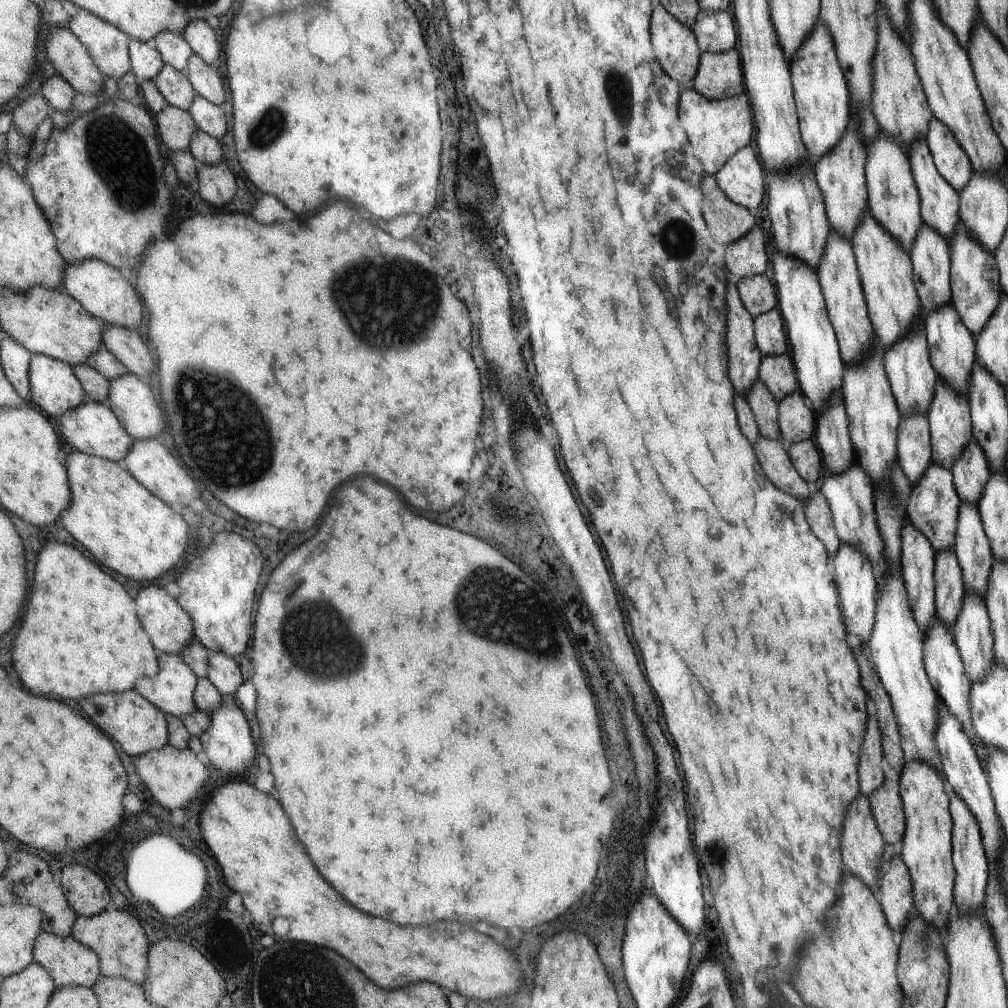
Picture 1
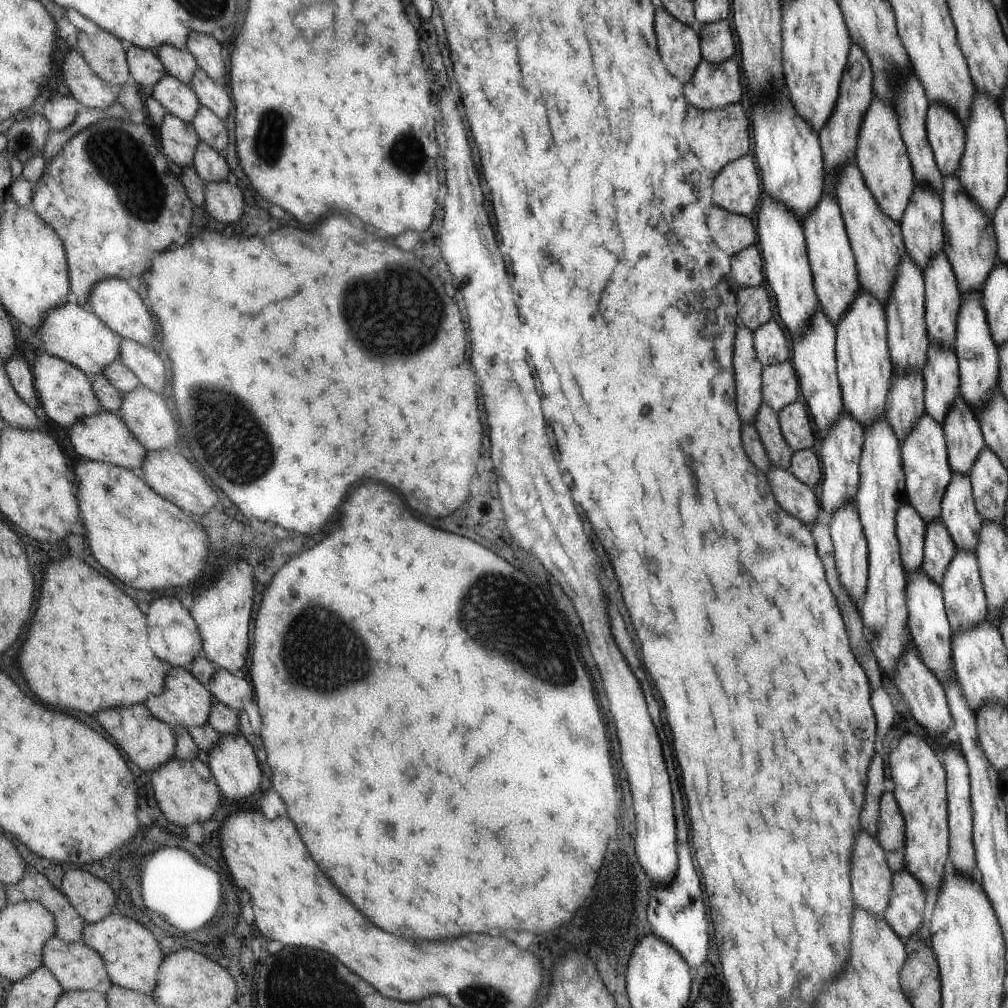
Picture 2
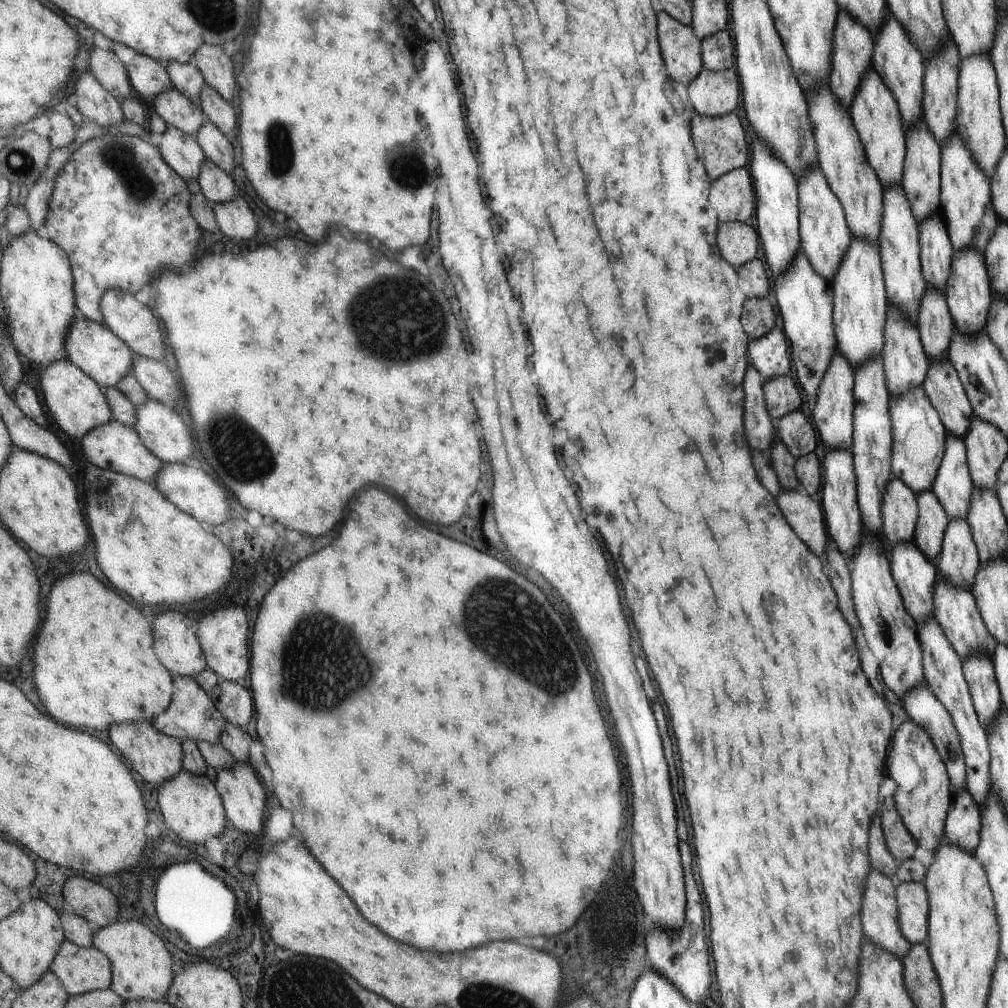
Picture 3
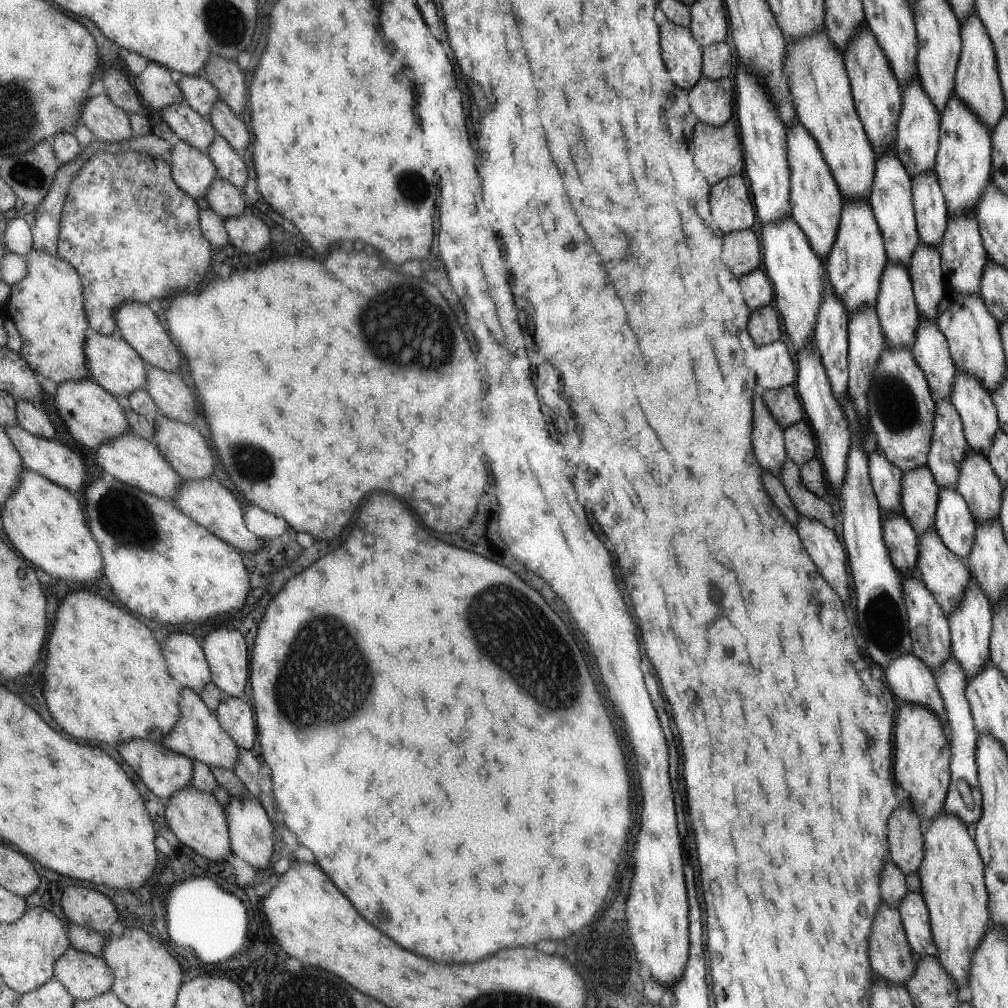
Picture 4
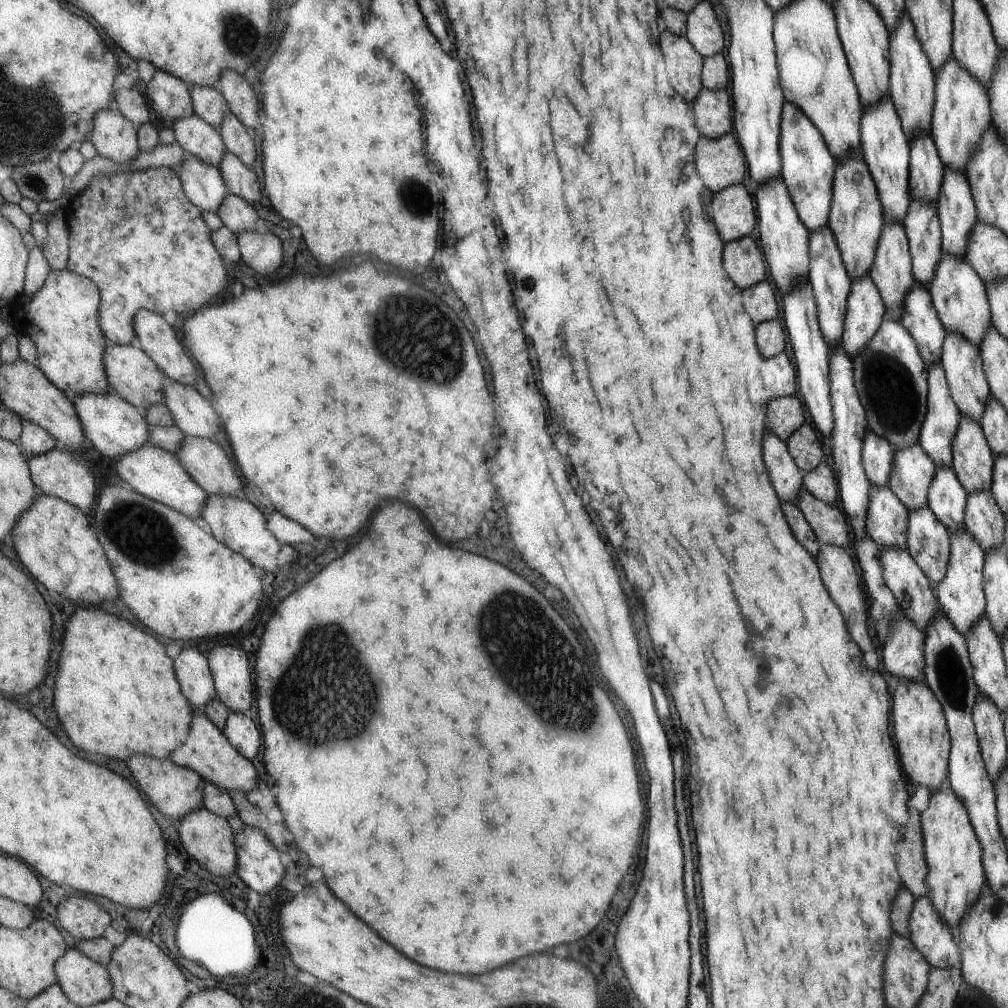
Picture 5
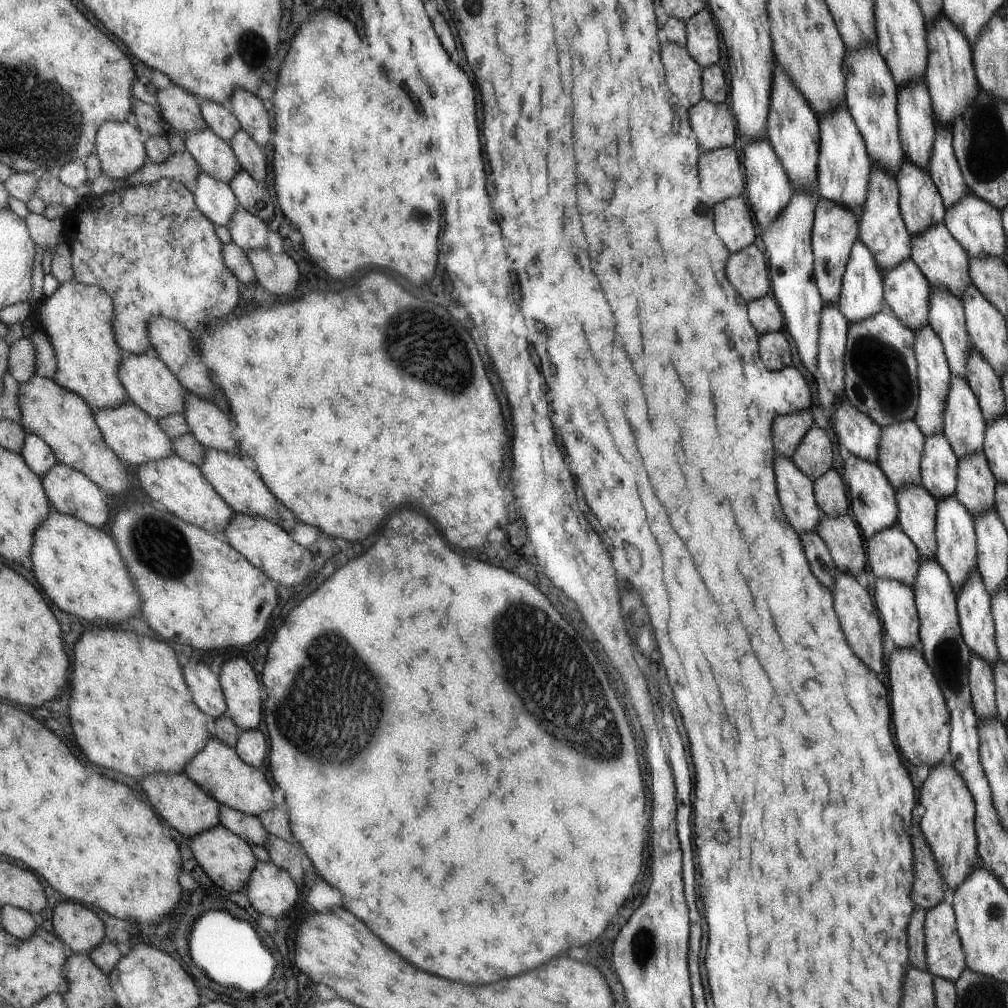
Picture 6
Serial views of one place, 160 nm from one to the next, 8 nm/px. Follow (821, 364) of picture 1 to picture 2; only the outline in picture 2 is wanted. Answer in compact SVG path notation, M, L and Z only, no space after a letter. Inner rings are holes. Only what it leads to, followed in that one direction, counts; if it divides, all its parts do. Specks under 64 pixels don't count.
M763 192L763 202L760 203L759 213L755 215L755 218L759 236L756 244L762 251L763 263L766 264L766 285L775 298L777 320L787 333L791 334L791 339L797 340L818 306L817 292L814 291L814 280L806 256L806 240L805 232L802 231L802 222L786 203L767 196L765 192Z

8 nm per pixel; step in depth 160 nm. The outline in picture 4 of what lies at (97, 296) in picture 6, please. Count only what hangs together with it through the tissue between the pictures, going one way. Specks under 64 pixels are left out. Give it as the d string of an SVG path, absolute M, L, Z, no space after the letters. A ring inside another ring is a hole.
M33 249L28 255L25 255L28 260L28 271L27 276L11 286L11 292L6 302L6 314L9 318L13 319L13 322L17 324L17 328L23 337L23 348L21 349L20 354L23 355L28 363L33 367L33 370L36 373L42 374L45 378L50 378L57 385L60 385L65 381L78 381L79 379L89 379L91 378L90 368L88 366L88 360L86 357L86 340L89 338L89 334L92 332L90 330L90 322L86 313L86 296L85 296L85 287L83 286L82 276L79 274L79 271L70 263L67 262L64 258L60 256L53 256L45 251L40 251Z

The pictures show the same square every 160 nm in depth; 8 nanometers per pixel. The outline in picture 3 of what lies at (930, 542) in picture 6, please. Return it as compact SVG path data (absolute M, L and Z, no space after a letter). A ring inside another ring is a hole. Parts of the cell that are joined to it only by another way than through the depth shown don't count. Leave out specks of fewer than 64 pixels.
M938 573L937 580L934 582L934 613L932 617L938 621L961 662L968 655L975 654L976 651L984 651L991 658L991 653L997 642L982 621L981 612L978 610L977 602L969 587L955 587L954 583L949 583Z

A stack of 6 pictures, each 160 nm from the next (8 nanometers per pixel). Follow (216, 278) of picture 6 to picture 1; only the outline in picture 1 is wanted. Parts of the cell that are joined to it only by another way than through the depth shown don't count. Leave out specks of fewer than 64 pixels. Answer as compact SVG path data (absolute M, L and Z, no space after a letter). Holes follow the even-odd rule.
M117 97L112 101L96 106L93 110L82 114L66 129L61 130L59 127L53 126L42 155L28 162L27 174L26 178L33 187L36 201L39 203L39 206L42 206L44 213L47 215L51 228L58 238L59 250L63 253L69 265L77 261L85 262L87 259L99 259L118 269L131 268L135 266L135 262L141 258L147 242L149 242L151 238L163 234L163 222L165 222L165 216L167 216L167 212L169 212L171 194L169 190L167 190L167 186L161 182L163 160L161 160L161 156L159 156L159 144L157 144L157 138L155 138L153 120L151 120L151 116L141 108L141 105L133 101L125 100L123 97Z

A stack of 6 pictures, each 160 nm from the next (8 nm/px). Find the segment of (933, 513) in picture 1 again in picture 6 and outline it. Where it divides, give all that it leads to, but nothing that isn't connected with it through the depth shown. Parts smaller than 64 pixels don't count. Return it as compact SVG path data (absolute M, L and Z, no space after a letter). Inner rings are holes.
M887 310L849 326L846 333L845 390L851 404L881 428L913 420L918 408L914 333Z

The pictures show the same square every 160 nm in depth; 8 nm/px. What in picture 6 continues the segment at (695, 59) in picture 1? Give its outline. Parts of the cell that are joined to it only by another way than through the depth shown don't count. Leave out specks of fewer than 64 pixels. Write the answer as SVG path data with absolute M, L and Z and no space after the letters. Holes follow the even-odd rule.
M665 40L663 42L663 66L667 66L667 86L675 90L675 96L683 106L691 106L701 101L699 63L687 52L683 45Z

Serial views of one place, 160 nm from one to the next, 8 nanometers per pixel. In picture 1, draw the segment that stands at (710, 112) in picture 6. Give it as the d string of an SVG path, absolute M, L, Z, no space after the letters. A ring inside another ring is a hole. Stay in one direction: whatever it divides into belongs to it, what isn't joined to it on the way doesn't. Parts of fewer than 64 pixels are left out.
M737 48L720 53L703 51L702 60L698 62L697 75L689 85L706 99L711 100L745 93L739 55Z

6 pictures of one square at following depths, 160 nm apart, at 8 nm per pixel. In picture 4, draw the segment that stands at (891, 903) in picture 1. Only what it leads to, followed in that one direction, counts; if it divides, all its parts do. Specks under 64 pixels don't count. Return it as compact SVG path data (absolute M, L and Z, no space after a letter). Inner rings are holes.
M907 891L899 901L896 909L901 915L902 925L906 931L907 942L914 952L920 957L929 955L936 958L936 954L938 953L937 947L931 934L929 911L927 910L925 899L922 895L918 892Z

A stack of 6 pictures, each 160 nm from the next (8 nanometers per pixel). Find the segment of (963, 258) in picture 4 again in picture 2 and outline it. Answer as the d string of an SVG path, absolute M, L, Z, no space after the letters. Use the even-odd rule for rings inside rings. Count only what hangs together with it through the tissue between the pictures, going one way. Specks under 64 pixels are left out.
M965 292L961 294L961 305L957 315L957 333L955 334L954 352L958 358L958 372L961 376L959 382L959 393L963 399L970 404L971 410L977 412L981 410L991 390L995 390L998 382L998 359L997 347L991 335L989 324L987 323L986 308L983 308L981 292Z

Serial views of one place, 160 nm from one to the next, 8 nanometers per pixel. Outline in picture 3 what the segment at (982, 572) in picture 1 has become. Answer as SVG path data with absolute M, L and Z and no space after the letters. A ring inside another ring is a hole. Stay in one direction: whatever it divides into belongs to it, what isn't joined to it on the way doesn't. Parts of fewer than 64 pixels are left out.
M947 433L945 453L930 488L942 504L949 519L965 519L969 513L973 482L963 437L958 439Z

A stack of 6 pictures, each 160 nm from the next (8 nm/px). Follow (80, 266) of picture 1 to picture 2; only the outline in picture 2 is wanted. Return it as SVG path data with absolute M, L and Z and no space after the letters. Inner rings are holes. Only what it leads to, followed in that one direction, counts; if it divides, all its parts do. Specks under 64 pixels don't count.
M105 278L105 280L95 286L91 292L90 301L87 307L97 314L115 333L122 339L135 340L142 345L149 345L153 338L153 318L147 312L147 308L143 306L141 298L135 294L135 288L131 288L131 284L127 280L121 278Z

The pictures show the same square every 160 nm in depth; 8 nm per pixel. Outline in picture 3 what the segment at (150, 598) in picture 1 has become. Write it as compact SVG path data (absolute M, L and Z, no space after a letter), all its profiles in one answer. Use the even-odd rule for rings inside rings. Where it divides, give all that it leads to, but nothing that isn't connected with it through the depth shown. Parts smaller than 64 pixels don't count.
M165 610L155 616L153 622L155 650L159 650L159 658L163 658L163 666L167 666L171 674L194 678L206 667L205 655L191 620L175 610Z

